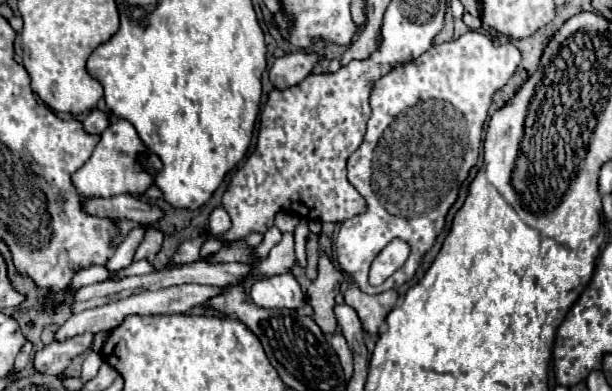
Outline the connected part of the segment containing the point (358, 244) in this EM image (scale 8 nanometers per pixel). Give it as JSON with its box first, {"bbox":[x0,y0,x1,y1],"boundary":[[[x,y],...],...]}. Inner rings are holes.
{"bbox":[335,31,521,293],"boundary":[[[469,31],[453,39],[451,43],[431,47],[419,59],[395,67],[389,75],[377,81],[377,87],[371,95],[373,113],[367,123],[365,139],[347,161],[347,179],[365,197],[367,211],[343,221],[335,237],[337,261],[363,293],[381,293],[387,289],[397,289],[415,275],[419,261],[423,259],[427,249],[433,247],[437,235],[445,225],[445,215],[457,199],[457,187],[465,181],[469,169],[477,163],[481,147],[481,129],[487,119],[491,95],[499,87],[503,87],[505,81],[515,73],[519,61],[521,55],[513,43],[505,41],[501,45],[495,45],[491,37],[477,31]],[[391,239],[405,239],[411,247],[411,255],[407,263],[391,275],[391,279],[387,279],[379,287],[373,287],[367,281],[369,265],[373,257]]]}

